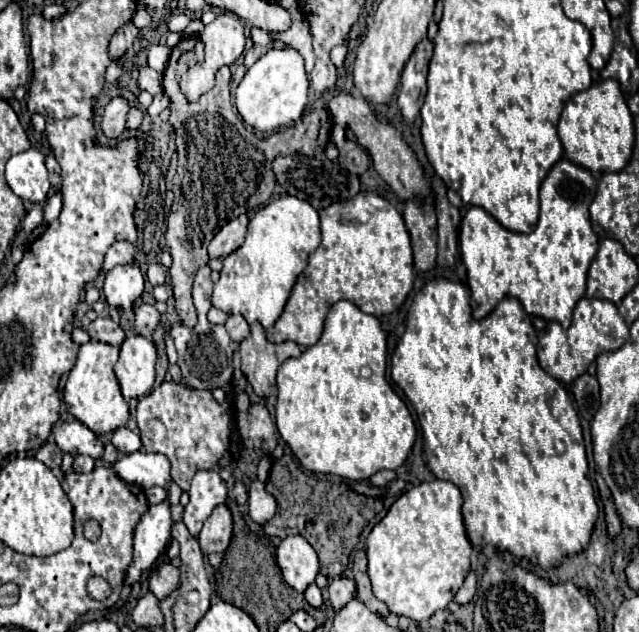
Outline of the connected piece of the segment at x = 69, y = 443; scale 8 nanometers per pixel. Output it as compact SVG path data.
M64 421L52 431L52 435L54 435L56 445L64 453L70 453L70 455L82 453L82 455L90 455L94 459L102 457L102 451L104 451L102 441L80 421Z

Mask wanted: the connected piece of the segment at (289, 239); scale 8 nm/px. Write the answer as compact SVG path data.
M280 197L250 219L246 241L234 253L224 257L218 283L214 283L212 305L224 313L240 313L248 323L260 321L270 329L282 313L296 277L304 271L308 251L320 245L320 219L316 209L296 197Z

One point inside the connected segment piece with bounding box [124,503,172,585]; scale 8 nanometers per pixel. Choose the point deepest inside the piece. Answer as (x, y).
(151, 537)

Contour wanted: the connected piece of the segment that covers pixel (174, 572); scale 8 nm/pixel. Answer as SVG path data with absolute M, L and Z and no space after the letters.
M164 563L150 575L150 591L158 599L164 599L178 587L178 581L180 581L180 569L170 563Z

